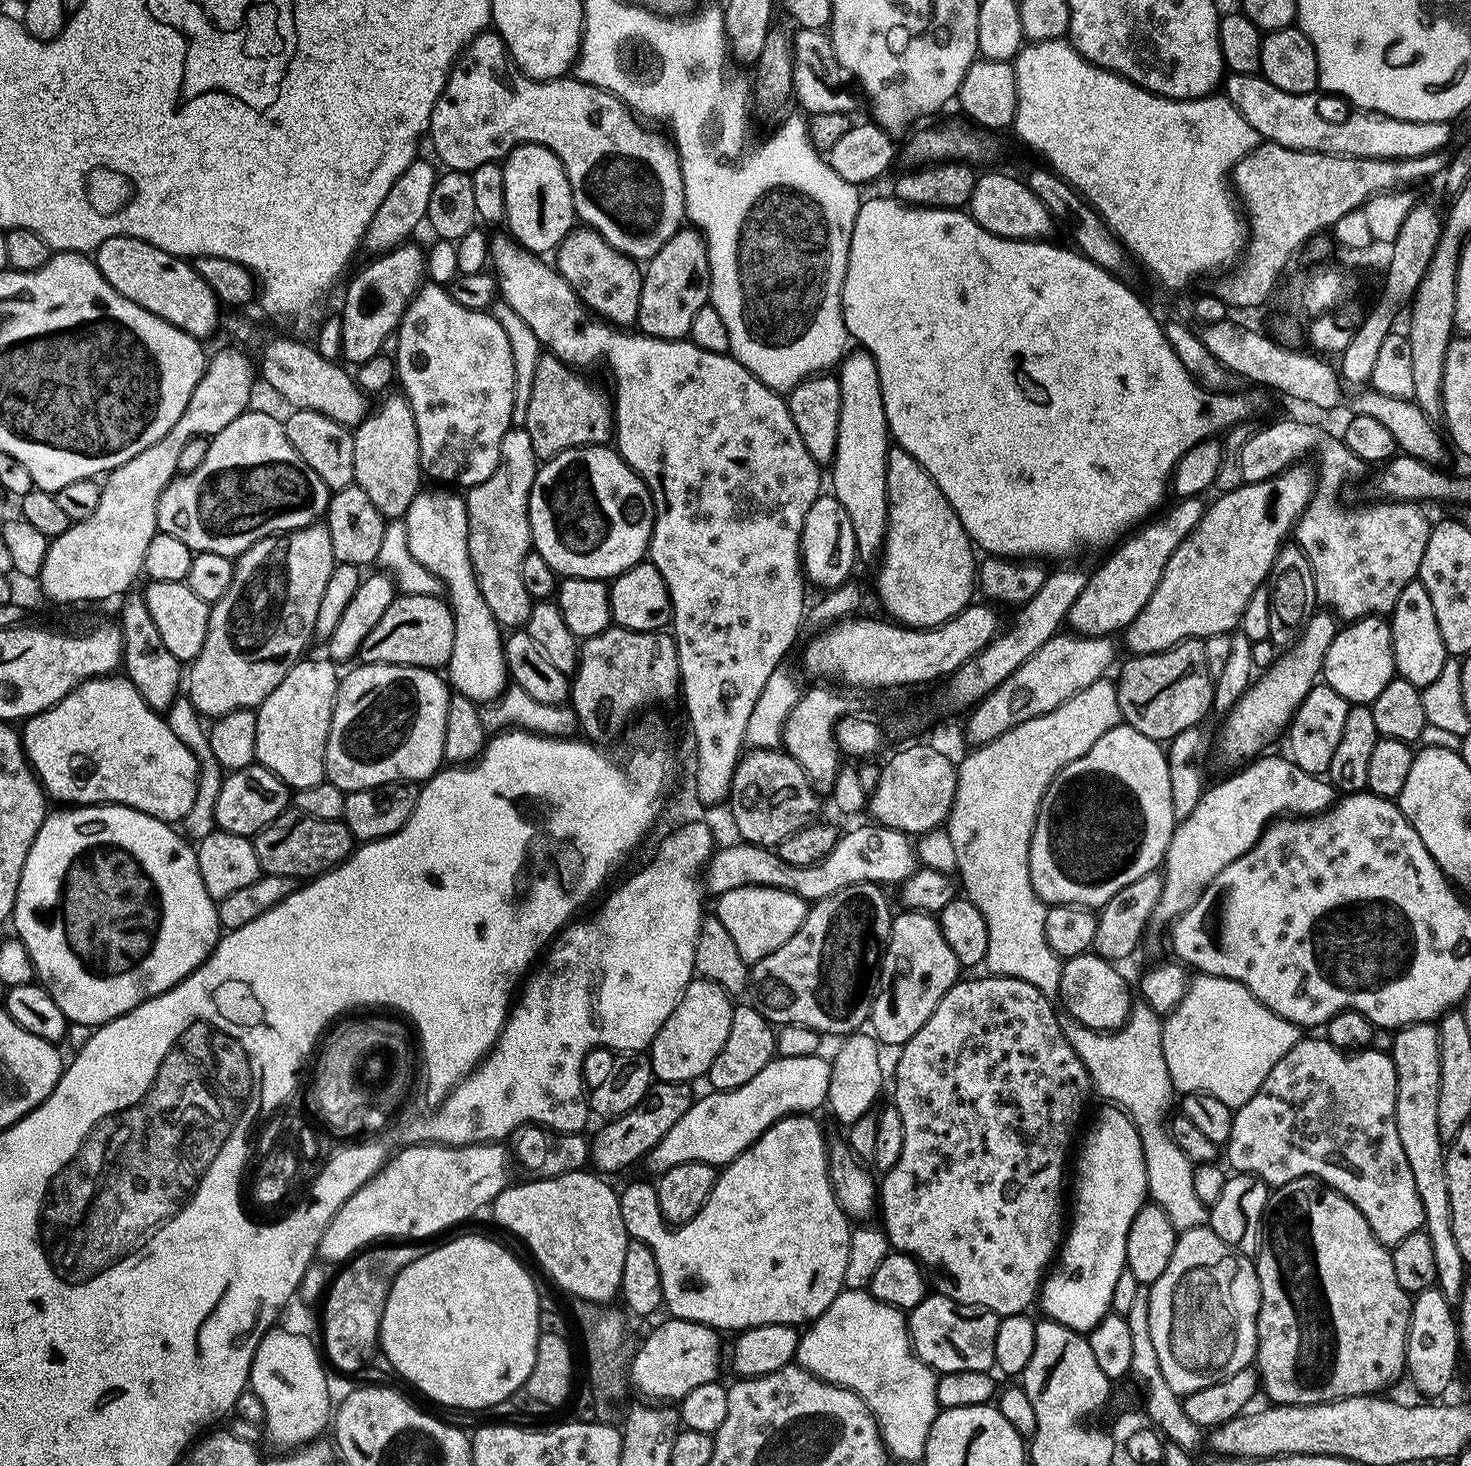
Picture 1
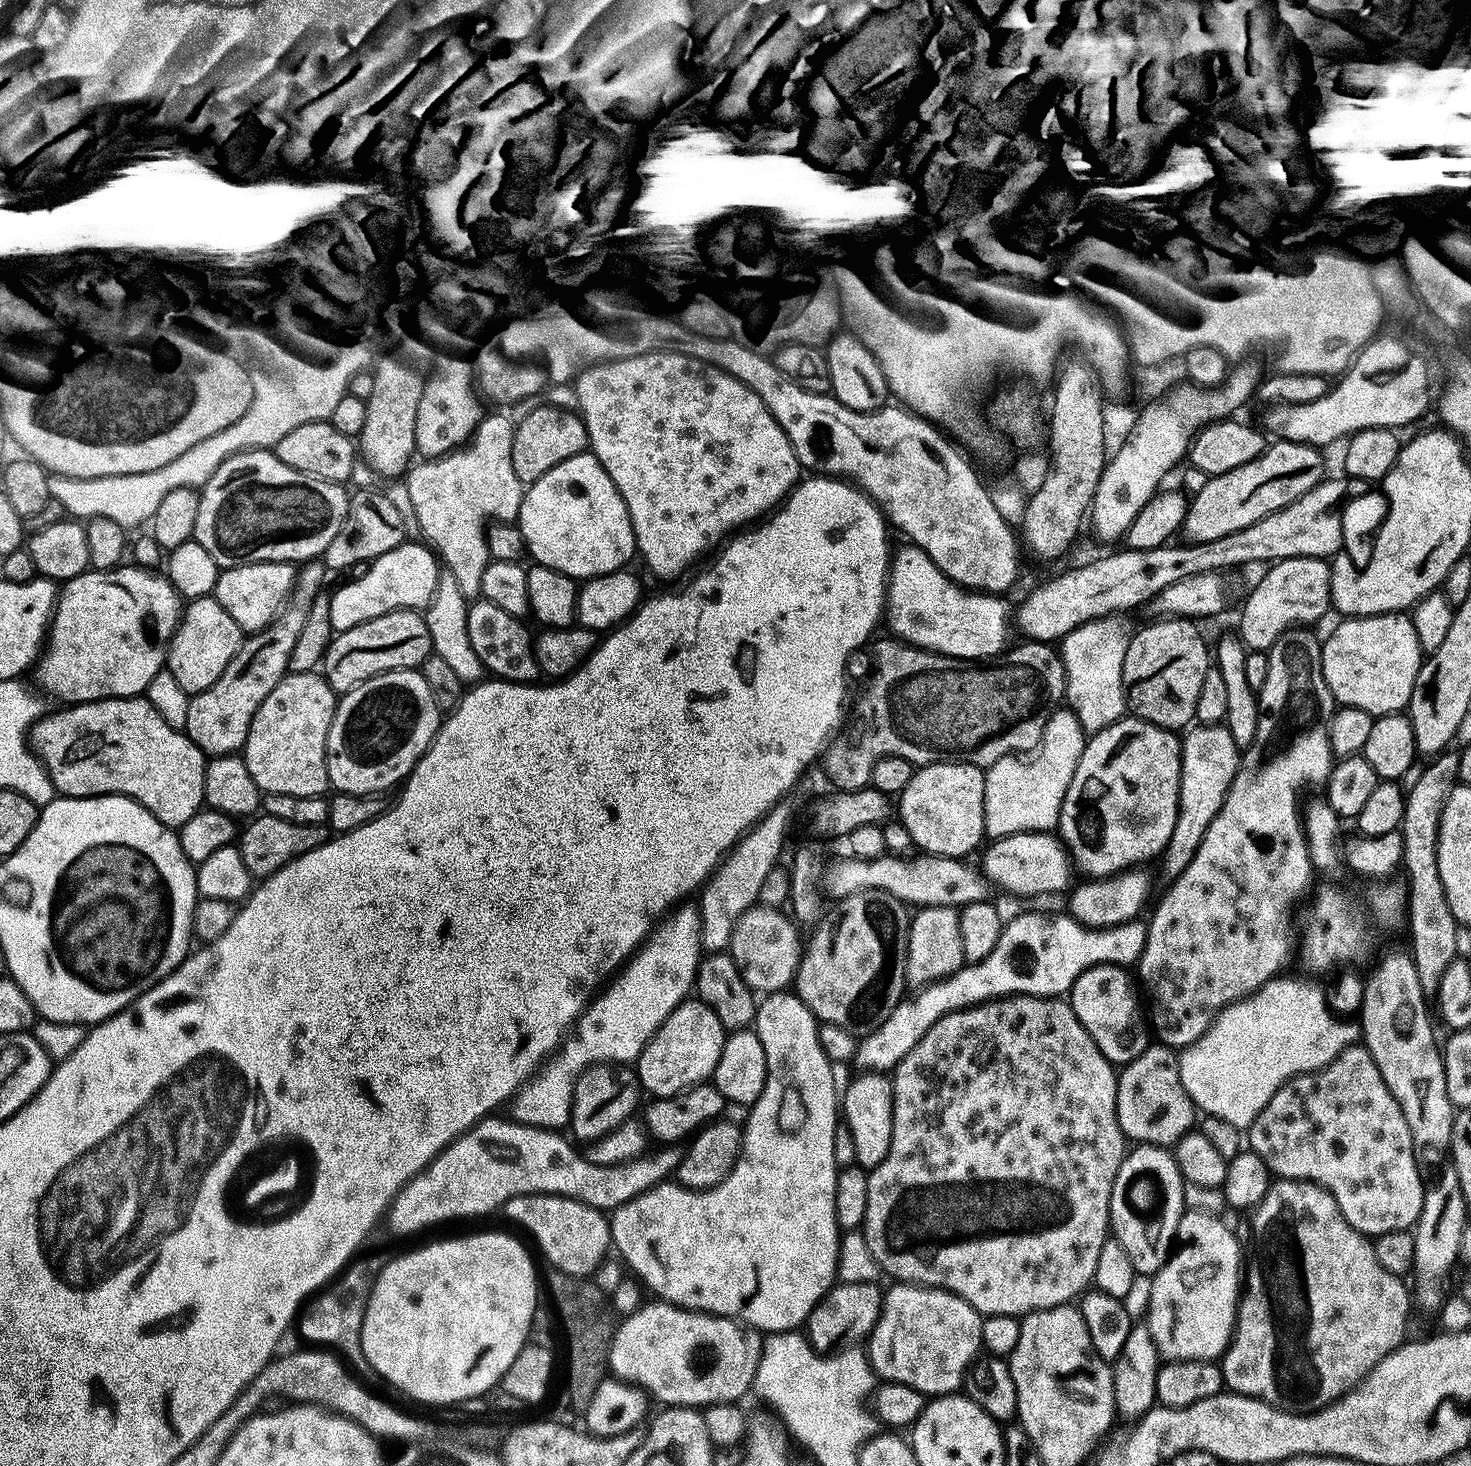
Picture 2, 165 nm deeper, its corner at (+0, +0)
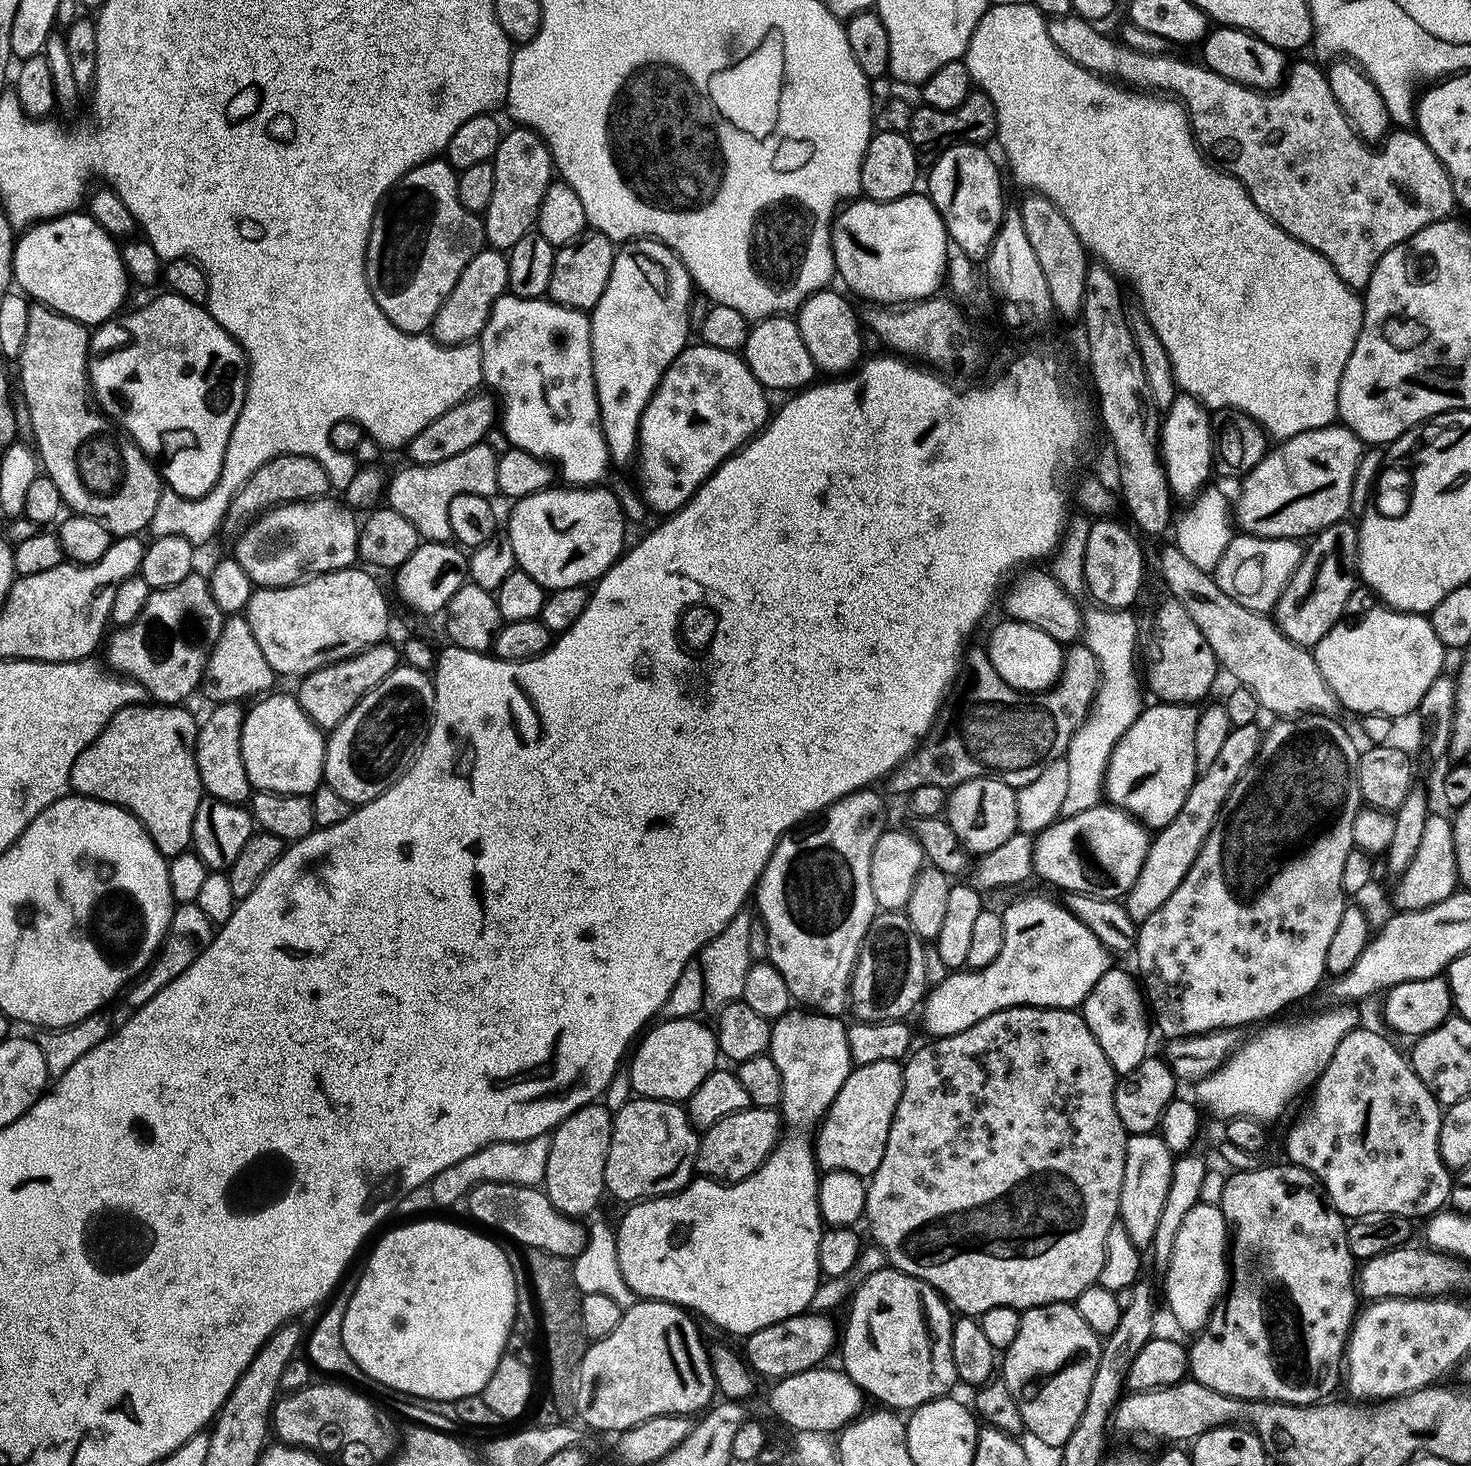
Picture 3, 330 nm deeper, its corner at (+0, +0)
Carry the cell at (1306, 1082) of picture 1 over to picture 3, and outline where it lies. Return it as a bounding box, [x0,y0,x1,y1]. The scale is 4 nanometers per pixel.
[1287,1026,1454,1222]

